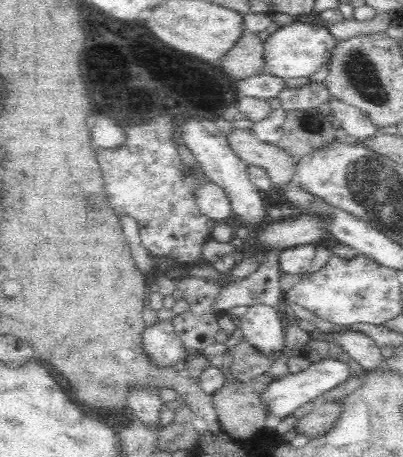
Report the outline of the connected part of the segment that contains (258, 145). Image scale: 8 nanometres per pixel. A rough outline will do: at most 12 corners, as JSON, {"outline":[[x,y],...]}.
{"outline":[[236,128],[226,138],[244,164],[262,167],[275,188],[296,179],[294,157]]}

